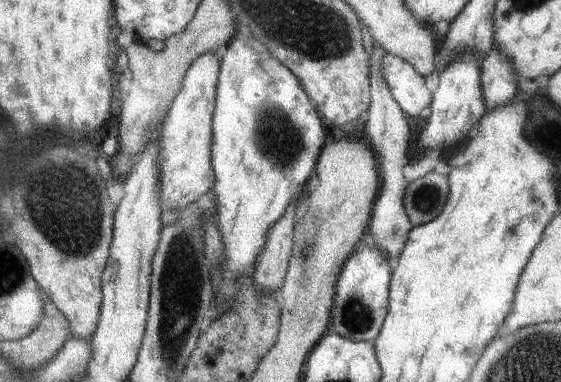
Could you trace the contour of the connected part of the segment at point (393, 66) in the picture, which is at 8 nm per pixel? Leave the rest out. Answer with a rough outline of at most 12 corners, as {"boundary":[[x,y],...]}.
{"boundary":[[386,53],[383,76],[409,117],[432,102],[424,77]]}

